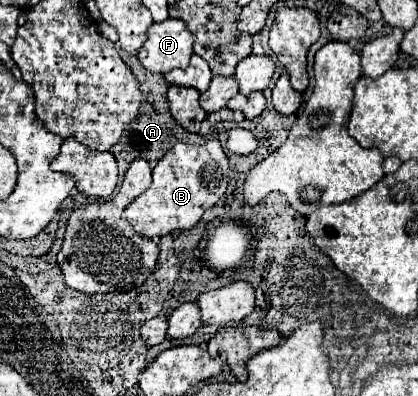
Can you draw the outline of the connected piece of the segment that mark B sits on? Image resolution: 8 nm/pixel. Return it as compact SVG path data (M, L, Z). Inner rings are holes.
M210 139L204 145L176 143L154 167L152 185L138 195L126 209L124 219L144 237L162 237L176 229L192 229L204 211L212 207L226 191L228 185L228 157L218 139Z

